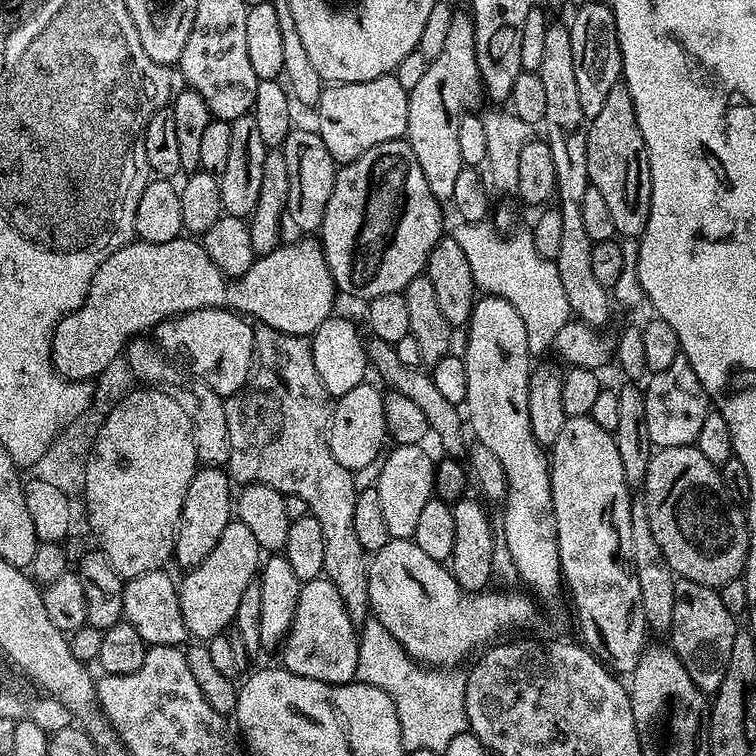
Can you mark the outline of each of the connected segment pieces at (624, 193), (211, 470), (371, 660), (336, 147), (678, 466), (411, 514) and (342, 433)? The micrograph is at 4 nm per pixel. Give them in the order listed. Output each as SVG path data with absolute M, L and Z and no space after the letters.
M623 82L612 87L610 95L606 97L606 102L602 106L602 111L589 123L586 162L591 187L597 188L602 193L617 233L624 238L639 238L644 232L646 218L650 214L650 162L642 138L642 130L638 130L638 118L634 114L634 102L630 98L630 90Z
M197 467L190 482L190 490L186 490L180 525L176 528L174 564L180 570L187 570L202 563L206 554L210 554L210 550L218 546L218 538L222 538L222 530L226 530L233 516L234 484L227 471L223 467Z
M369 618L359 625L358 670L356 680L382 690L394 702L398 714L398 726L402 726L402 746L405 753L414 750L434 750L442 754L458 734L469 731L466 718L467 675L460 670L430 668L417 664L375 618Z
M392 74L370 82L328 84L325 87L320 103L314 109L315 127L337 165L346 165L370 150L370 146L399 140L407 133L408 93Z
M687 444L653 451L648 460L642 495L646 514L650 518L650 534L654 534L658 550L662 550L666 562L679 579L718 590L726 586L726 582L743 577L748 557L748 518L745 509L736 504L730 494L726 494L719 467L712 464L702 450Z
M396 444L393 452L389 451L384 456L382 474L377 478L375 487L378 498L382 498L382 515L386 521L386 530L390 530L393 540L411 540L414 530L418 526L418 517L426 502L434 499L432 487L434 486L434 470L436 469L433 457L428 457L428 452L420 444Z
M371 382L354 386L350 394L335 401L328 421L328 445L330 454L334 454L334 462L338 462L338 466L346 466L348 472L355 474L362 470L362 466L367 466L374 462L374 458L382 455L385 451L384 440L388 439L388 428L384 425L382 392Z

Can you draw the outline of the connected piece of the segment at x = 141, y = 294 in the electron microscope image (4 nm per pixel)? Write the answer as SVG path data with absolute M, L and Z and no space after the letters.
M139 238L133 239L131 242L123 244L118 250L114 250L114 254L110 254L110 258L106 258L106 262L102 262L102 266L98 266L98 270L94 270L94 278L88 287L84 305L78 310L74 310L70 314L66 314L62 317L62 319L56 323L56 328L136 328L138 331L146 331L148 329L155 329L156 325L173 316L180 315L181 312L193 312L194 310L202 310L203 308L227 308L237 314L243 314L245 317L251 318L257 325L265 328L273 328L282 334L311 337L312 333L318 330L318 326L322 326L322 322L326 322L326 318L333 315L335 308L332 307L336 304L338 289L334 282L334 278L330 274L330 266L326 262L324 249L321 248L319 239L300 239L304 240L296 240L293 244L287 244L287 242L281 243L272 253L268 253L265 256L257 256L255 262L250 266L250 270L246 270L246 274L242 274L235 278L225 276L224 273L220 272L218 268L214 266L210 254L206 254L203 243L201 243L199 239L177 238L170 242L158 242L157 244L151 244Z

